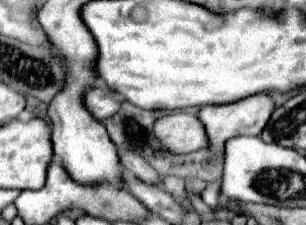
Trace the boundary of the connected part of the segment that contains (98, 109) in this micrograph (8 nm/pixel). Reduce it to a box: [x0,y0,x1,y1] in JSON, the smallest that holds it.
[83,88,121,120]

